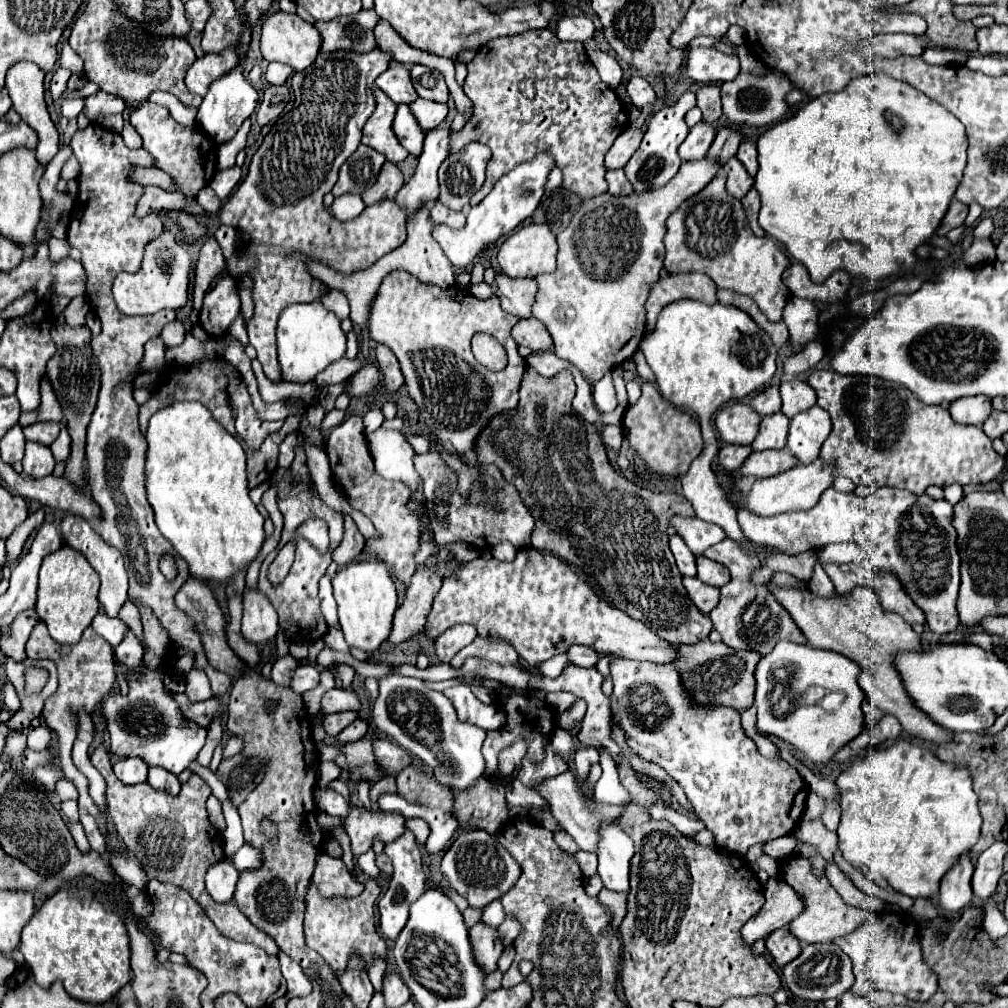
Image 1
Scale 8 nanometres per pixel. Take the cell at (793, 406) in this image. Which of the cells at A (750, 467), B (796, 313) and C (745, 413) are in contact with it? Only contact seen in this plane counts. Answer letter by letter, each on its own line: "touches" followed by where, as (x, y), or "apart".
A: apart
B: apart
C: apart

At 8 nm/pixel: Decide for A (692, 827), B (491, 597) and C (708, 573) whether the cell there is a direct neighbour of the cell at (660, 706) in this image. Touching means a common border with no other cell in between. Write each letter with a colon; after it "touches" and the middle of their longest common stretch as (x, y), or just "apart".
A: touches (700, 820)
B: touches (643, 660)
C: apart

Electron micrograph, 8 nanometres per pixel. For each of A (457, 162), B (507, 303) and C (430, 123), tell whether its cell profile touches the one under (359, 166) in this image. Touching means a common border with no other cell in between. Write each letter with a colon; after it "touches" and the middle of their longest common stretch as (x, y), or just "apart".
A: apart
B: apart
C: apart

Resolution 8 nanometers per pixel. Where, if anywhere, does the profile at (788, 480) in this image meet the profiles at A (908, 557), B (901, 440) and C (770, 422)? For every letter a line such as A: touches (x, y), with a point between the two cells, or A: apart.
A: touches (784, 512)
B: touches (828, 464)
C: apart

